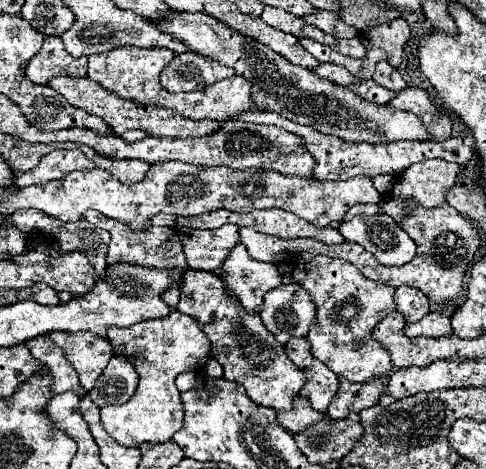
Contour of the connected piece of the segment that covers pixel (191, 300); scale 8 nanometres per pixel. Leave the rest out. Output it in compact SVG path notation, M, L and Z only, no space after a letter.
M193 268L187 270L185 278L183 278L183 284L181 284L181 300L179 300L177 310L183 312L183 314L189 314L189 316L195 316L201 330L211 340L211 356L223 366L225 378L229 382L241 384L247 392L247 396L259 406L271 406L271 408L277 408L277 410L289 410L291 408L291 398L305 384L303 372L299 368L295 368L295 364L287 358L285 348L263 326L261 314L259 312L247 312L239 304L239 298L233 292L229 292L227 288L223 288L223 282L219 280L217 274L205 272L205 270L193 270Z

